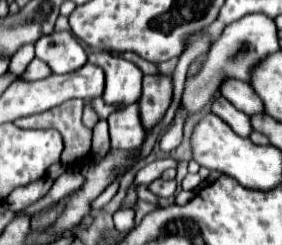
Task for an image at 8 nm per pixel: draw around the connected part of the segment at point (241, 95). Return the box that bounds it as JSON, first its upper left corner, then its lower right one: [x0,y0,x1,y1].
[221,79,265,115]

